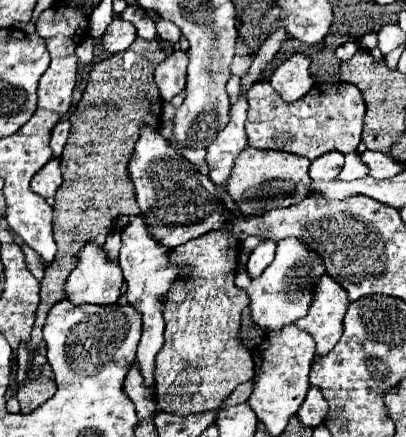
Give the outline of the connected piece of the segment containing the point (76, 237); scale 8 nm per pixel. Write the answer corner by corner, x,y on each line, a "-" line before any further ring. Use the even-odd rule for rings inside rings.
136,39
126,51
114,53
108,59
102,59
98,63
92,63
90,73
88,73
88,85
84,89
82,99
78,101
76,109
70,115
70,137
68,143
60,155
60,165
62,165
62,175
64,175
64,183
56,193
56,205
54,205
54,221
52,221
52,229
54,229
54,241
58,245
56,257
54,261
44,269
44,277
40,281
40,305
36,311
36,323
32,329
32,337
28,341
28,353
32,355
36,351
36,347
42,341
42,327
46,323
46,315
50,311
50,307
54,307
58,301
66,299
66,279
70,277
70,271
74,271
78,267
78,255
80,249
88,243
96,243
96,245
104,245
104,239
114,231
114,219
122,213
134,213
140,215
136,199
134,199
134,191
130,185
130,179
126,175
126,163
134,151
134,143
140,135
140,127
142,123
150,123
152,127
160,125
160,113
162,113
162,99
158,95
158,87
154,83
154,67
158,65
158,61
162,61
166,57
166,51
160,47
158,39
146,41
146,39

